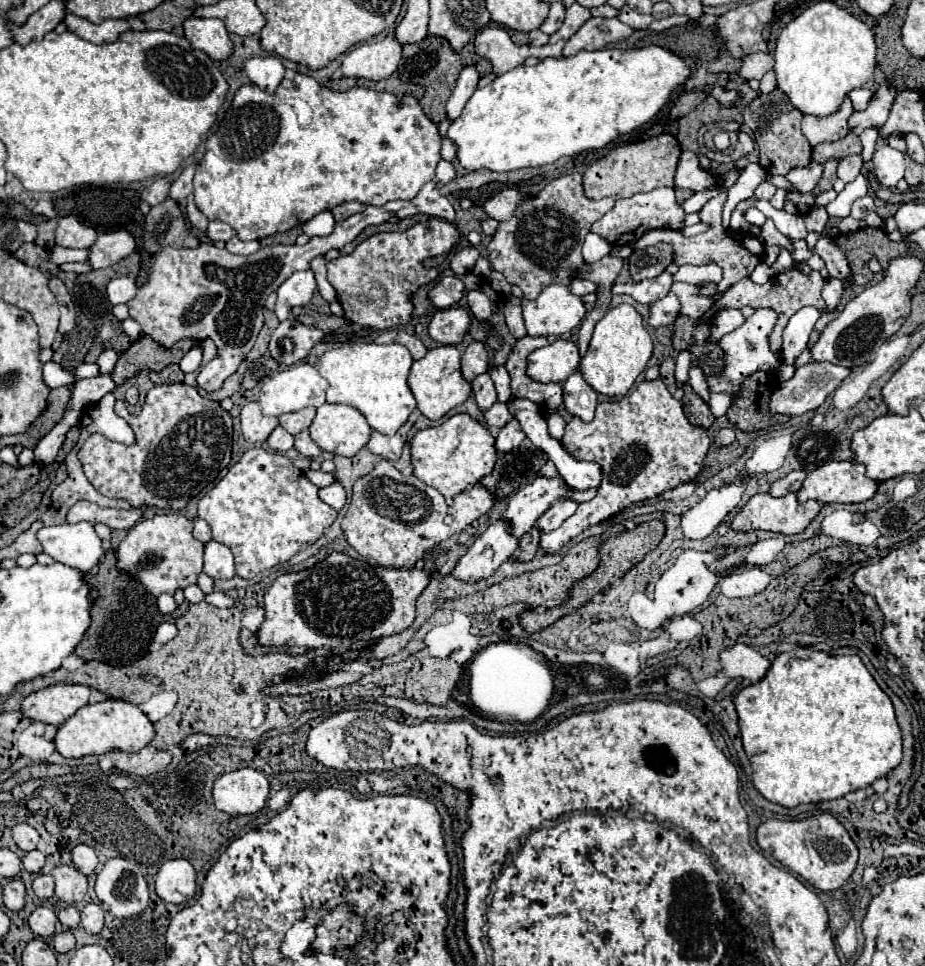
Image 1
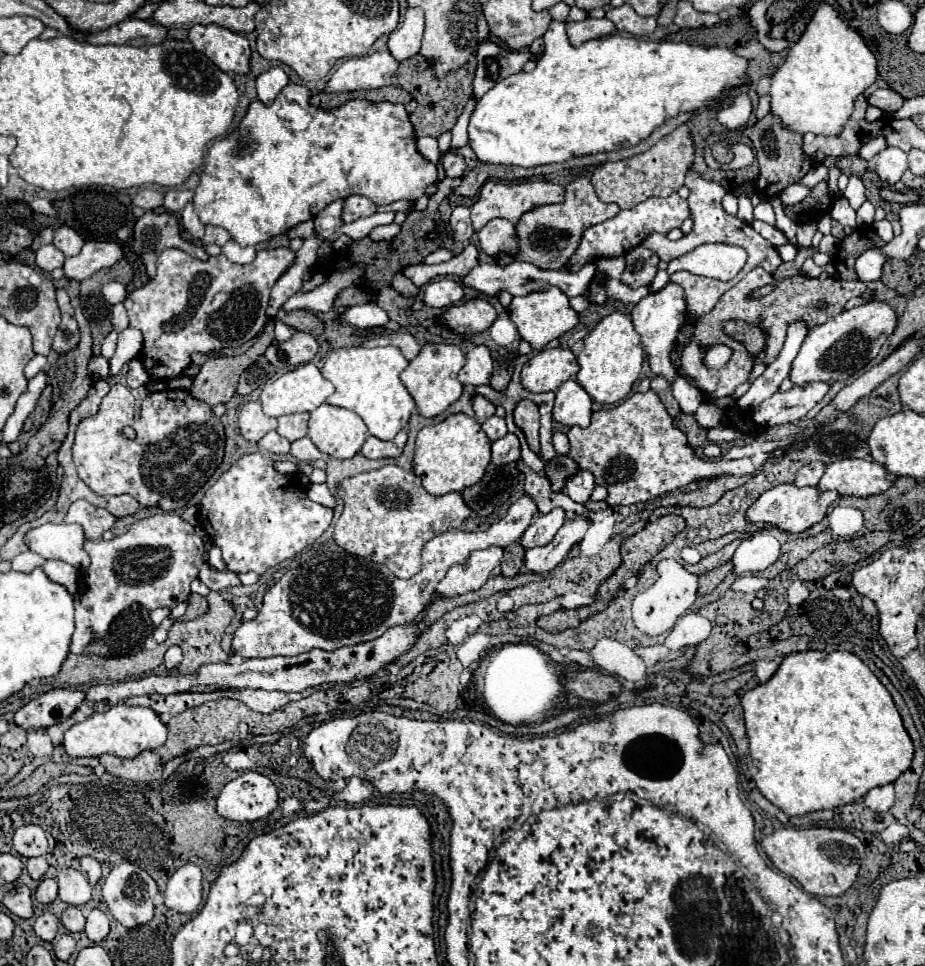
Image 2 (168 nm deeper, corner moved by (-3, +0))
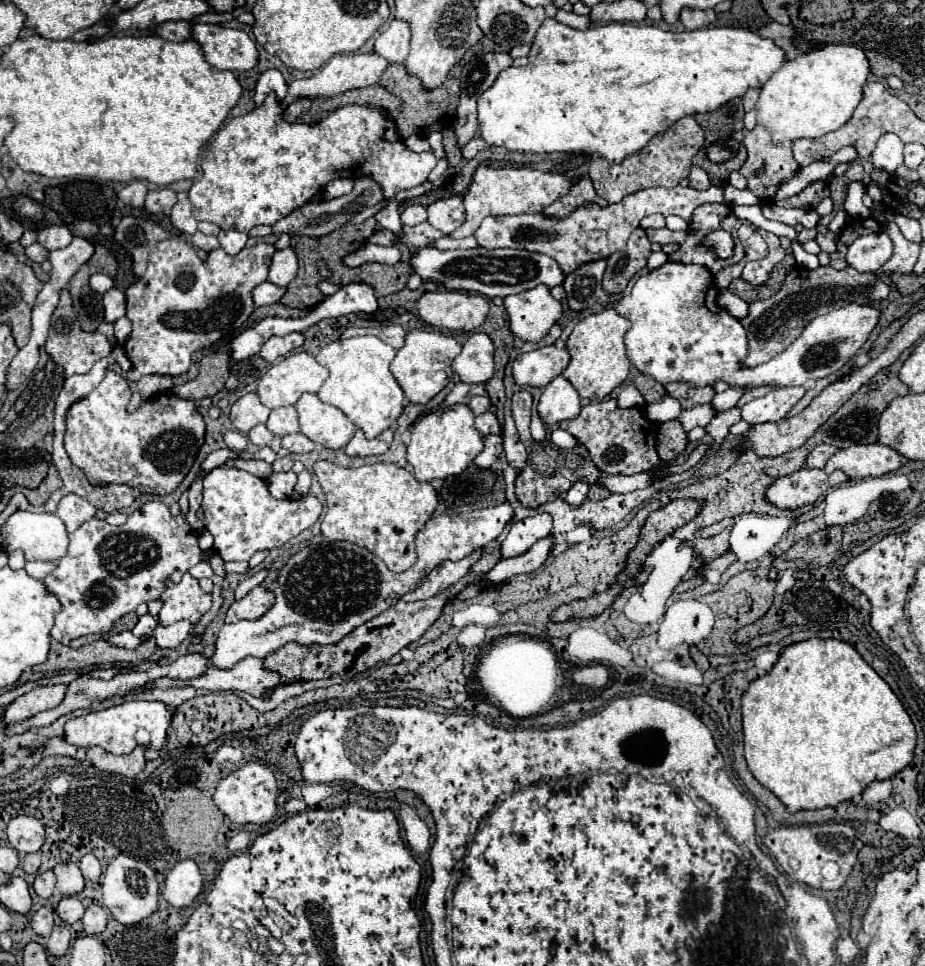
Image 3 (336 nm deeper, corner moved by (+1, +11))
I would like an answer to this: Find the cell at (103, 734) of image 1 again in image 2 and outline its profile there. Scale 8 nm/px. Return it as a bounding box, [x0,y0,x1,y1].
[64,704,168,758]

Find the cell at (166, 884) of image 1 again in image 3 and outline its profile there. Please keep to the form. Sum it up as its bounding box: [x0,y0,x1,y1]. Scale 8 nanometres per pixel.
[162,859,202,909]

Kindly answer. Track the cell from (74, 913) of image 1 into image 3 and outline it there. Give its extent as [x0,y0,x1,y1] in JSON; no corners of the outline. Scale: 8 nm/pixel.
[58,897,86,925]

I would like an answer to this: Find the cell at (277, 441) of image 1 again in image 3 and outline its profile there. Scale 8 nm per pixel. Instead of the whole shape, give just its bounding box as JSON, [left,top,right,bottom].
[248,425,280,453]

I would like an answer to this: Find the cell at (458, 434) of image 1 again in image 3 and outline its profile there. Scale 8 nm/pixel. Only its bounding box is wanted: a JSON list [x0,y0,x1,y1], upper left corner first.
[406,405,482,481]

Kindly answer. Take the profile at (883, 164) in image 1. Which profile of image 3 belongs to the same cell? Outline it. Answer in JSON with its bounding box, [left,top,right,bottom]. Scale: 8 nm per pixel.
[872,133,904,173]

